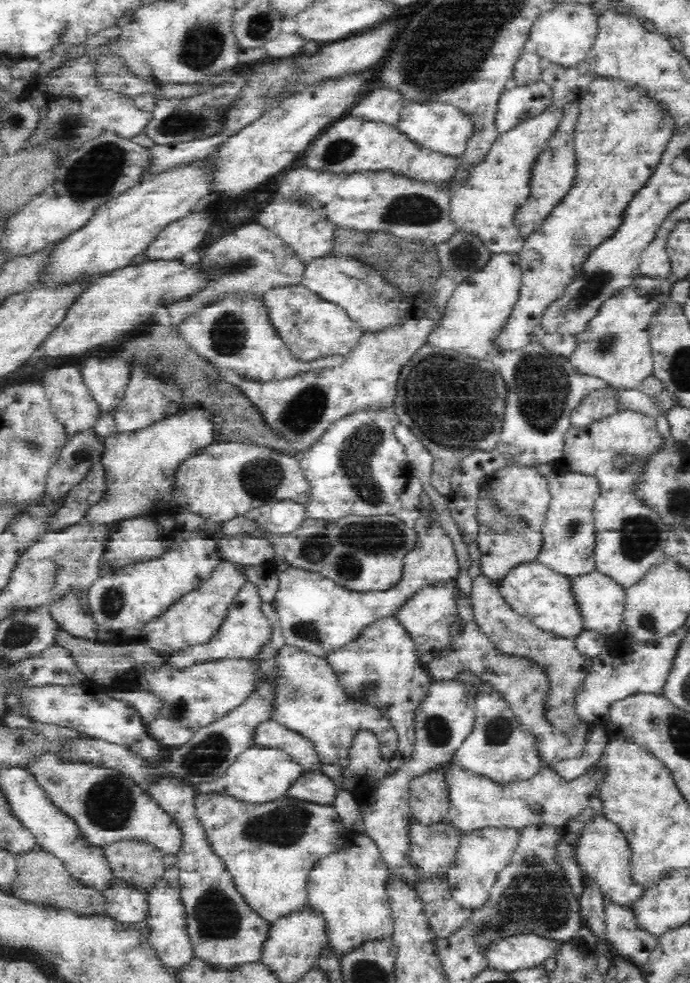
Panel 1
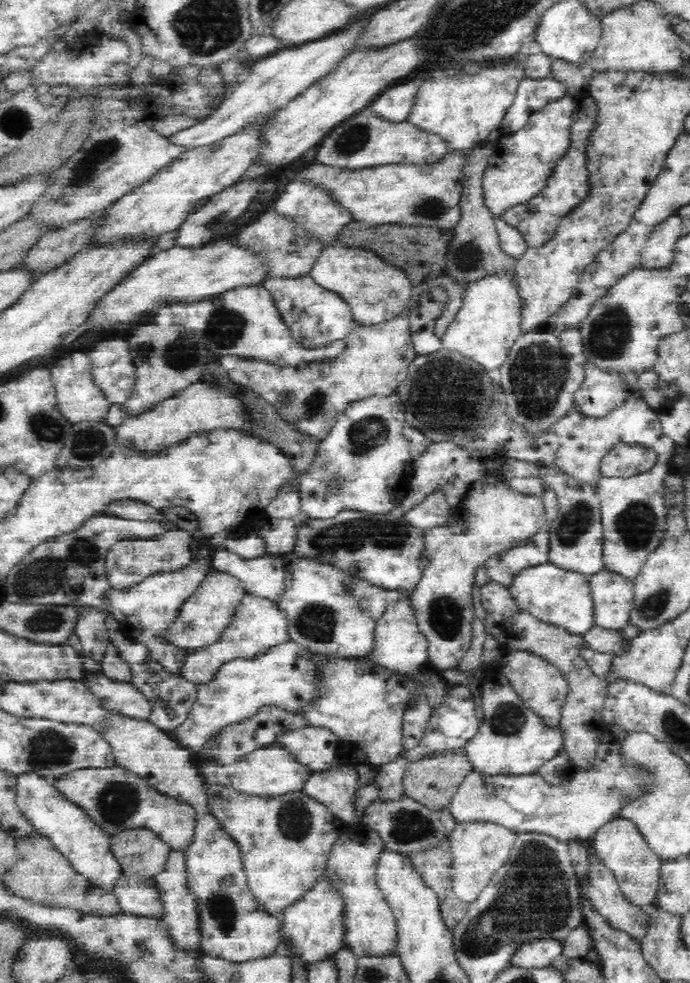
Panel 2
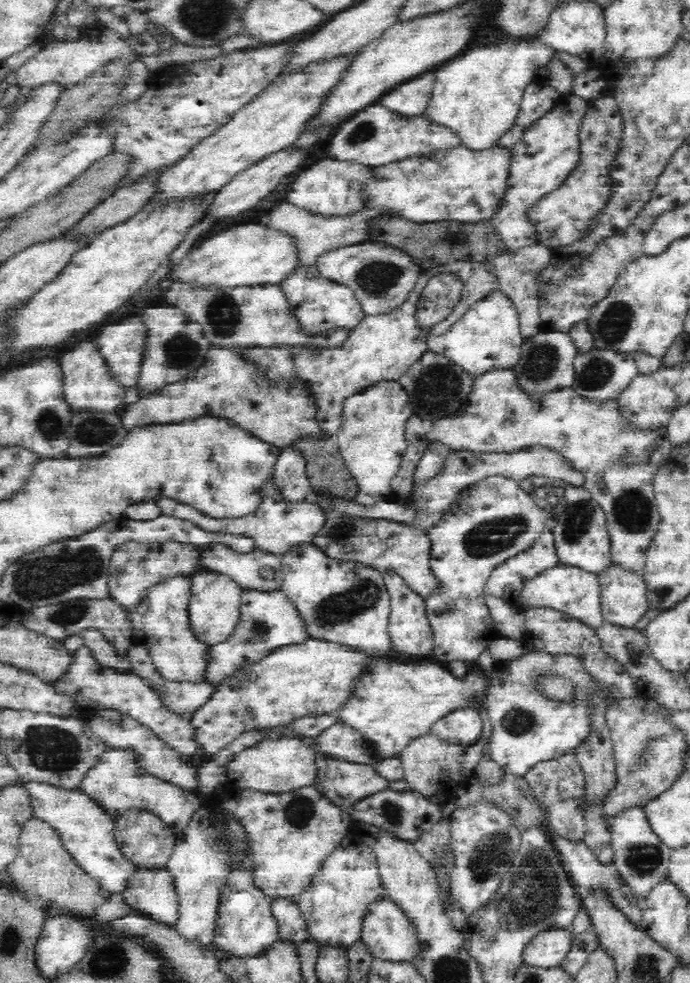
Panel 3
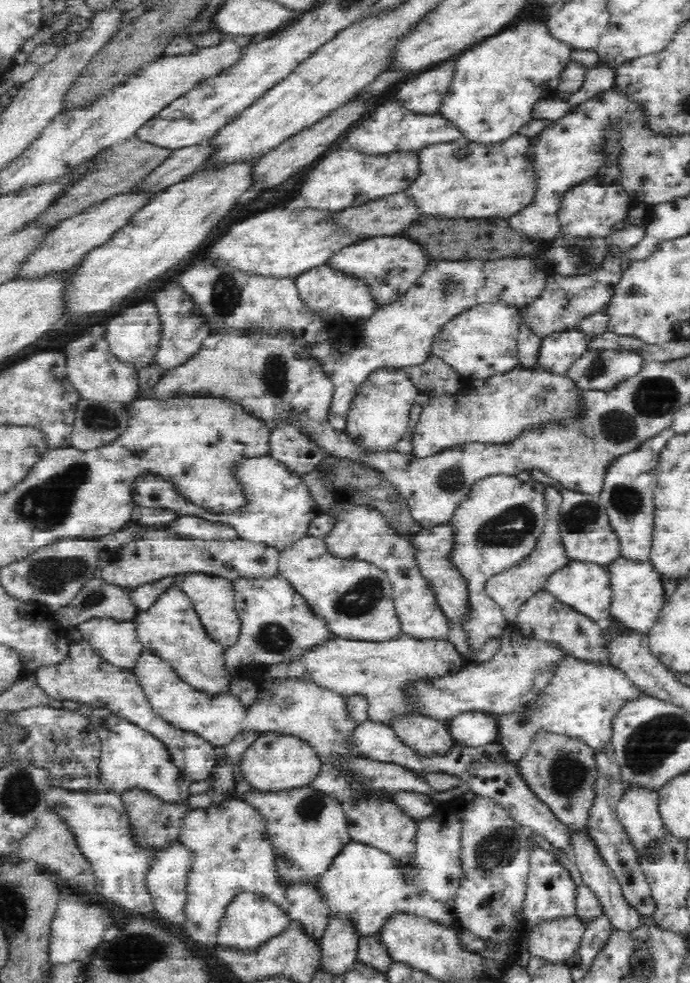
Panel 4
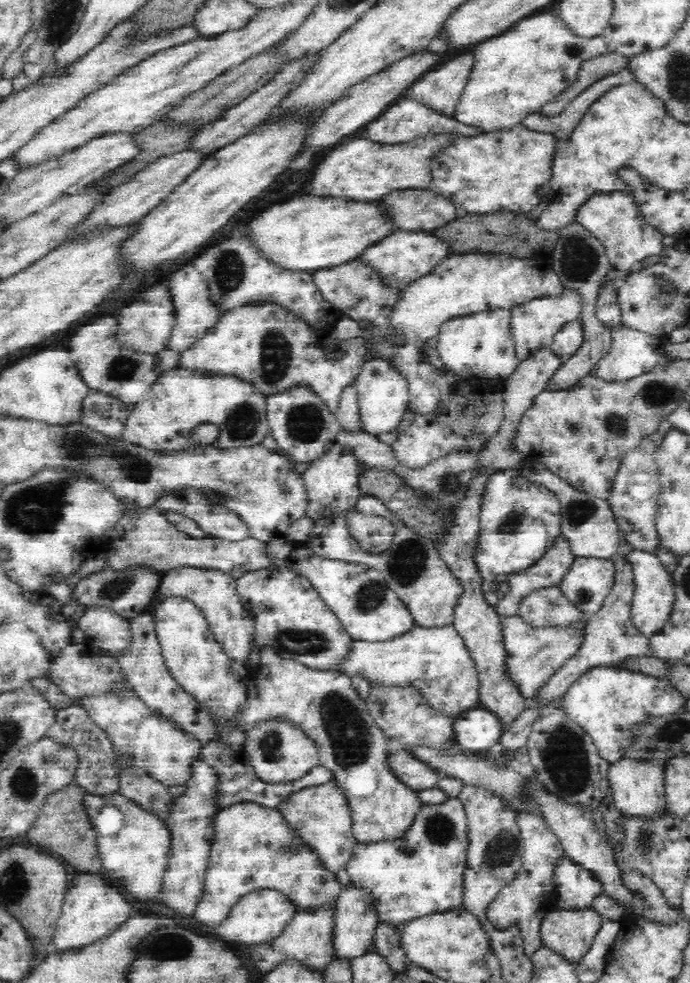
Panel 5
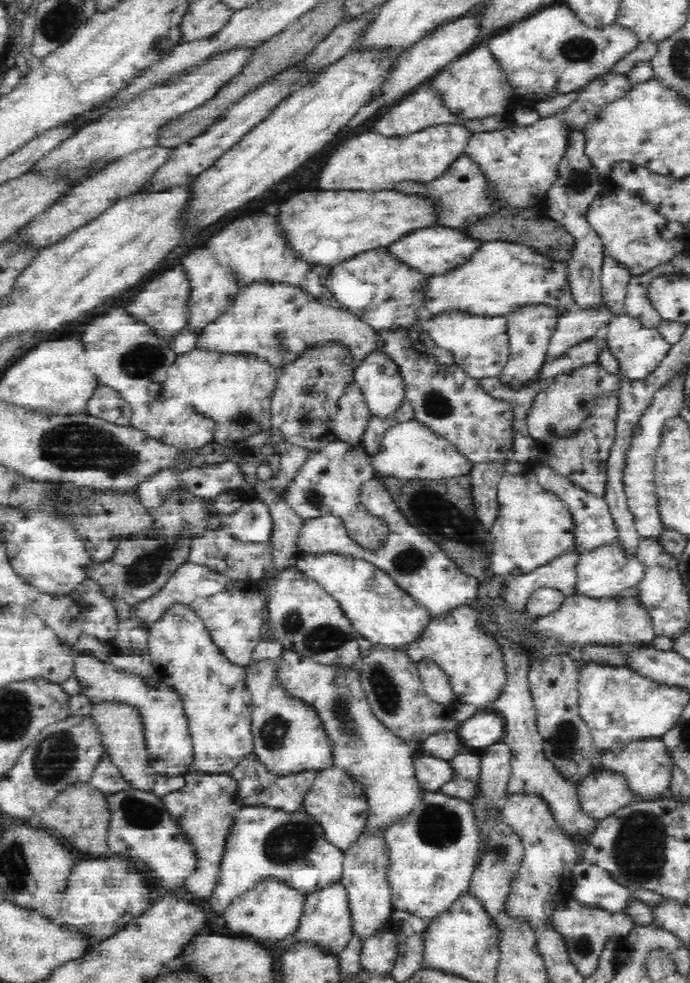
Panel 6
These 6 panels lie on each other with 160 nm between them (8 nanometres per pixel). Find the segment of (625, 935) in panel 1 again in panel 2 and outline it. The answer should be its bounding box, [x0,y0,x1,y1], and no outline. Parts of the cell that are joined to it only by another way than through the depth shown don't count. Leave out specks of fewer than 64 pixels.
[581,860,650,945]

